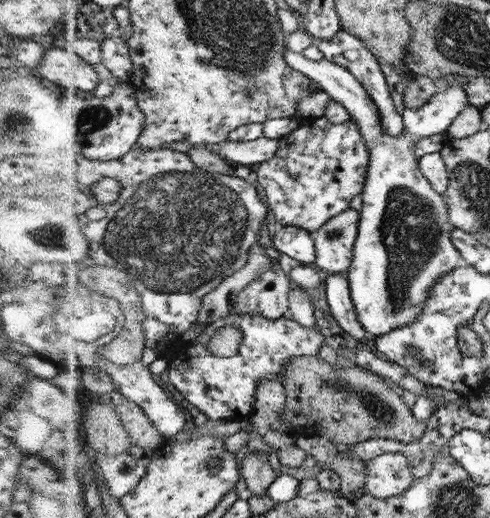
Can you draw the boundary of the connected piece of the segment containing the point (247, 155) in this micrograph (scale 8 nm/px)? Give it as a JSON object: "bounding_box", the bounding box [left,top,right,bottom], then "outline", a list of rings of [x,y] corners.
{"bounding_box":[220,136,280,165],"outline":[[[266,136],[250,142],[229,140],[222,144],[220,154],[233,164],[254,165],[258,163],[261,165],[272,159],[279,152],[280,146],[279,140]]]}

